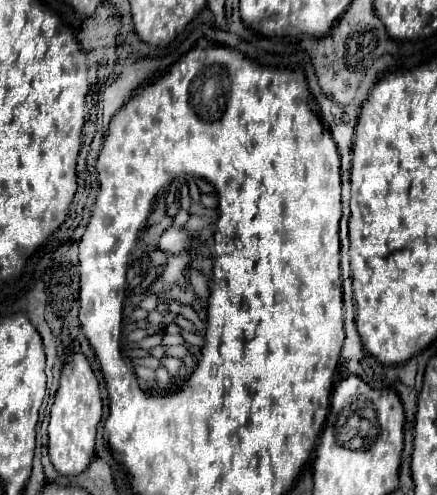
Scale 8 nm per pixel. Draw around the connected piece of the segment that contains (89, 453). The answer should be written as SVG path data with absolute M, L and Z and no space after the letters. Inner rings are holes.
M78 353L62 369L60 387L56 391L56 399L50 411L48 455L54 469L60 475L78 475L90 465L94 457L94 443L96 443L96 431L100 419L102 419L102 397L100 397L98 379L90 369L86 357Z

